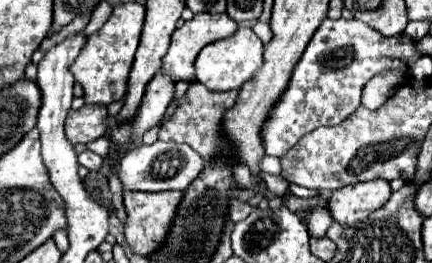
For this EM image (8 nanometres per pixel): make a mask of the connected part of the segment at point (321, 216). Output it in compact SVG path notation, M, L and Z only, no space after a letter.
M311 207L309 213L305 213L303 221L305 221L307 229L309 229L309 235L319 239L319 237L325 237L327 229L333 223L333 217L329 215L327 207Z

